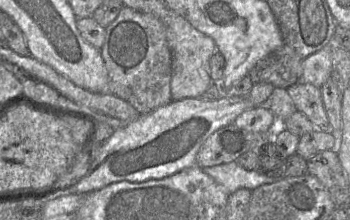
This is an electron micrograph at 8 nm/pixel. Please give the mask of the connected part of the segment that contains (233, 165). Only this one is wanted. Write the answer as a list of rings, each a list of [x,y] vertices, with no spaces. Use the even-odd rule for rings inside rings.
[[[236,161],[202,169],[229,194],[242,188],[253,191],[263,184],[272,183],[278,179],[268,177],[258,170],[246,170]]]

